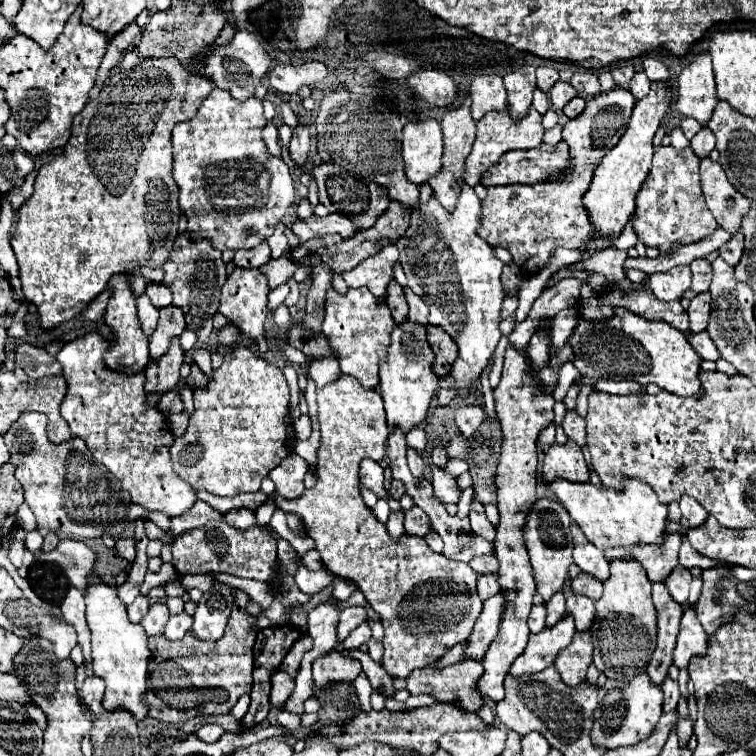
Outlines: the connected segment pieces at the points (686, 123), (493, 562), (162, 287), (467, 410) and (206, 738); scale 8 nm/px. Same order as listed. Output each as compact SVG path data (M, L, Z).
M684 117L682 123L680 123L680 127L682 127L686 139L692 139L692 137L702 129L702 125L698 125L698 123L696 123L694 119L690 119L690 117Z
M484 555L484 557L474 557L470 559L470 567L476 573L496 573L498 571L498 559L496 555Z
M150 281L146 285L146 295L152 299L152 303L158 309L172 303L172 291L170 291L170 287L166 283L154 283L154 281Z
M464 405L456 411L456 425L458 425L458 431L464 433L466 437L470 437L478 427L480 423L486 419L486 413L482 409L482 405Z
M202 725L198 731L196 731L196 737L202 739L204 743L214 743L218 741L218 737L224 733L224 729L220 725Z

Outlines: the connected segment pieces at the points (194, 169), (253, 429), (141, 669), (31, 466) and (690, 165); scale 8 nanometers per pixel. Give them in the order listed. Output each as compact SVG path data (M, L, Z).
M212 89L212 93L202 101L196 117L184 121L172 131L174 145L174 181L180 187L180 209L188 217L188 231L192 237L208 237L216 243L216 249L252 249L264 237L270 237L276 223L288 213L296 199L294 181L286 163L272 157L262 141L262 129L266 127L262 115L262 101L258 97L248 97L238 101L230 91Z
M236 347L224 355L224 363L212 371L204 387L194 389L194 413L190 415L188 429L182 437L176 437L170 447L172 465L176 475L180 475L194 489L206 489L220 497L236 497L240 493L260 491L262 479L290 453L296 445L296 435L288 411L290 391L282 369L266 363L248 347Z
M90 573L88 575L88 587L84 589L84 599L86 599L86 621L92 631L92 671L96 677L102 677L106 681L106 695L104 695L104 709L128 709L136 719L146 717L146 705L142 703L142 695L148 689L146 685L146 663L150 657L148 649L148 635L140 623L132 623L126 613L126 605L118 597L118 587L104 583L98 575Z
M20 413L4 433L4 443L10 449L10 463L16 467L16 479L24 487L24 499L36 515L40 535L50 531L82 539L102 537L104 533L122 535L136 517L148 519L150 511L132 505L130 495L120 489L120 483L104 465L92 459L82 439L52 443L46 437L46 417L42 413Z
M656 147L654 149L654 161L652 161L652 171L648 173L638 197L636 197L636 211L634 211L634 219L630 219L638 239L644 241L646 247L656 247L660 251L670 251L678 245L686 245L686 243L694 243L700 241L708 235L712 235L712 231L718 227L716 219L712 217L710 209L706 207L702 189L700 189L700 181L698 181L698 157L696 153L686 147L682 151L674 149L674 147Z

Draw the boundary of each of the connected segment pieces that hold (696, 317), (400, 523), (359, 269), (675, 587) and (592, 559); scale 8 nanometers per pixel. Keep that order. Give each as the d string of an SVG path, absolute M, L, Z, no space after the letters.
M702 291L690 301L688 315L690 315L690 331L692 333L706 329L708 319L710 319L710 299L712 299L710 291Z
M390 511L386 529L392 531L392 537L400 537L400 533L404 531L404 511Z
M390 245L356 265L352 271L346 271L342 277L348 287L368 287L376 297L386 297L386 285L392 279L392 265L396 261L398 249Z
M678 565L670 577L666 579L666 585L668 585L668 591L670 595L674 597L674 601L678 601L680 605L684 605L688 601L688 589L690 589L690 581L692 581L692 573L690 569Z
M572 523L570 531L574 537L574 563L584 573L592 573L596 579L604 581L604 577L608 577L608 561L604 557L604 551L590 543L576 523Z

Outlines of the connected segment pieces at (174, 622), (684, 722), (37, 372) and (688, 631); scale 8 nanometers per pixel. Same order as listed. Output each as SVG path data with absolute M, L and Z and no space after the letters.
M182 611L182 613L178 613L178 615L172 615L170 621L168 621L168 625L166 625L164 635L166 635L168 639L182 639L184 633L192 627L192 621L194 621L194 617L188 615L186 611Z
M680 717L678 719L678 737L680 737L680 747L684 747L688 743L692 735L692 719L690 717Z
M20 343L14 349L14 361L16 367L24 369L24 373L30 379L40 379L40 377L48 377L48 375L62 375L60 363L56 361L56 357L48 355L44 349L30 345L30 343Z
M688 605L682 615L678 643L674 649L674 665L688 667L690 657L706 653L706 631L696 617L696 607Z

